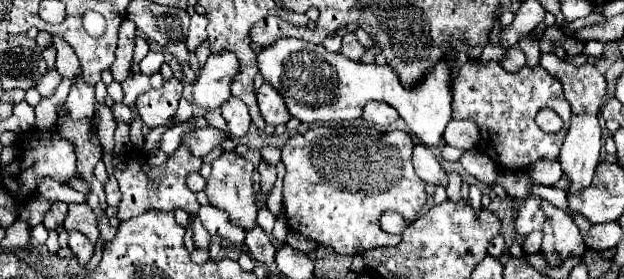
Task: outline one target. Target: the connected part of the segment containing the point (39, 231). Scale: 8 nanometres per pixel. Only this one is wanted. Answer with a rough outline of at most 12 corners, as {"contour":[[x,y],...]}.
{"contour":[[37,224],[27,250],[39,248],[47,240],[47,228]]}

